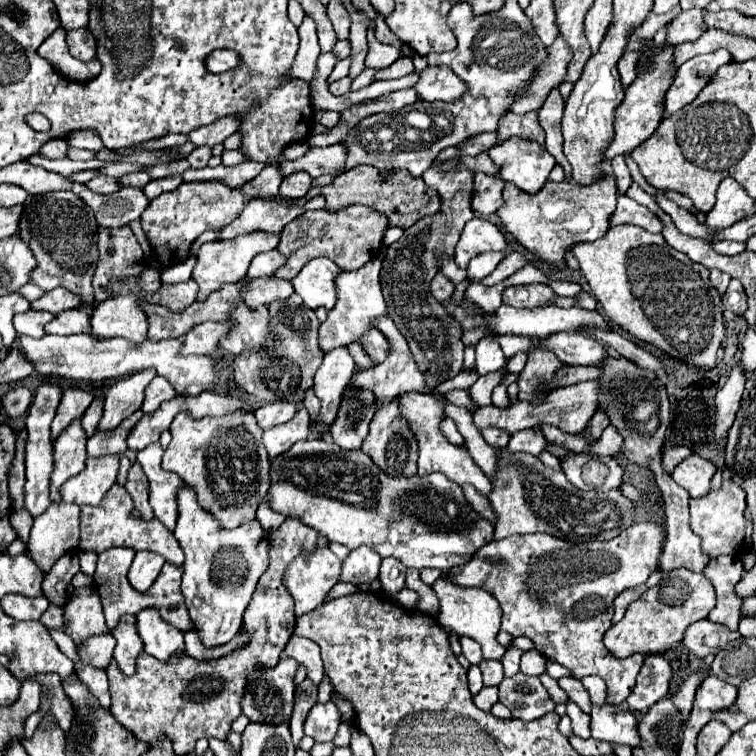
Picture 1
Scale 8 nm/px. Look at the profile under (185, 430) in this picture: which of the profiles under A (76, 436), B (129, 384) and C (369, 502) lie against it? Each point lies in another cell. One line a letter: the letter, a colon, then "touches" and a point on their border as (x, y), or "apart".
A: apart
B: apart
C: touches (269, 480)

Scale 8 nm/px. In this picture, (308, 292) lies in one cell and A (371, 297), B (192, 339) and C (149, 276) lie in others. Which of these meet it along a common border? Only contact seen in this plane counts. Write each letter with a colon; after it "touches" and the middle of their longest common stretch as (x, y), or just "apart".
A: touches (335, 290)
B: apart
C: apart

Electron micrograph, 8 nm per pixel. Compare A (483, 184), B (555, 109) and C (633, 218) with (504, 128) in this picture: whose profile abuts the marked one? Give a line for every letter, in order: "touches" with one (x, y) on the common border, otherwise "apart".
A: apart
B: touches (540, 126)
C: apart

